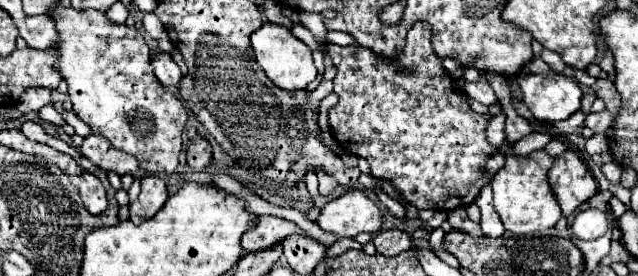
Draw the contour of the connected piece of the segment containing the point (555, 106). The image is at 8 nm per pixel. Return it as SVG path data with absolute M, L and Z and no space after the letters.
M528 74L520 78L522 100L538 122L566 120L580 110L582 90L574 78L564 74Z

